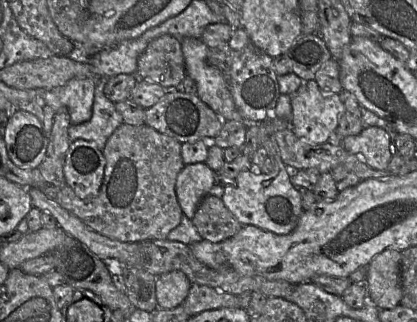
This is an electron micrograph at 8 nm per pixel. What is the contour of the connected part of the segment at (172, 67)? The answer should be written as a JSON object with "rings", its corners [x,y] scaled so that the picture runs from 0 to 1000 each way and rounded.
{"rings":[[[388,109],[362,127],[331,180],[326,236],[396,276],[420,276],[448,239],[432,124]]]}

